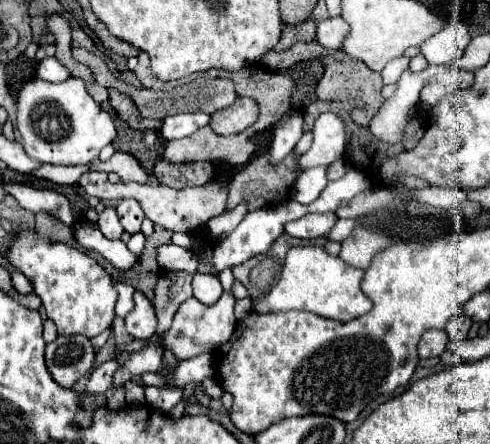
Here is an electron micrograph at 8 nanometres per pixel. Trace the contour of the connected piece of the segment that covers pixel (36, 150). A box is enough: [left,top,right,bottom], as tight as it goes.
[18,79,116,165]

